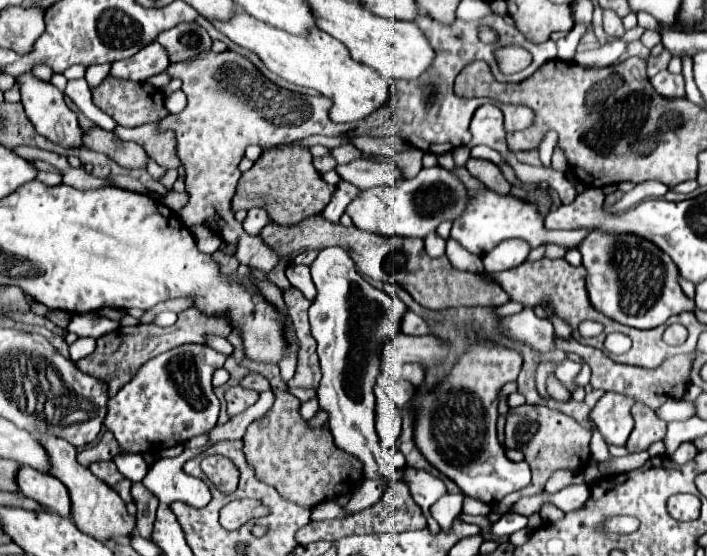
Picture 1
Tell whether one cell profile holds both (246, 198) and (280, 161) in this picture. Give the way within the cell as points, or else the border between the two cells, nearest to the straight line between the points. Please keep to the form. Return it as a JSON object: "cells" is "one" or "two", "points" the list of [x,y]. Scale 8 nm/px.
{"cells":"one","points":[[264,182]]}

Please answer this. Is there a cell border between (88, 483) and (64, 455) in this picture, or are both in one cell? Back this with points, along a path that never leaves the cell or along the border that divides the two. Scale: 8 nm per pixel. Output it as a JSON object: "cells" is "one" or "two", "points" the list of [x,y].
{"cells":"one","points":[[71,473]]}

